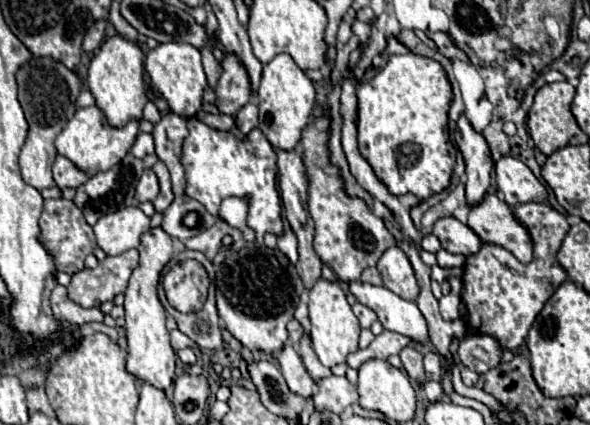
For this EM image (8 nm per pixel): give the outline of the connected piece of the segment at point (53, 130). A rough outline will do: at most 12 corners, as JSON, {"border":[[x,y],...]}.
{"border":[[48,57],[18,69],[30,125],[22,179],[54,185],[54,139],[76,111],[80,79]]}

